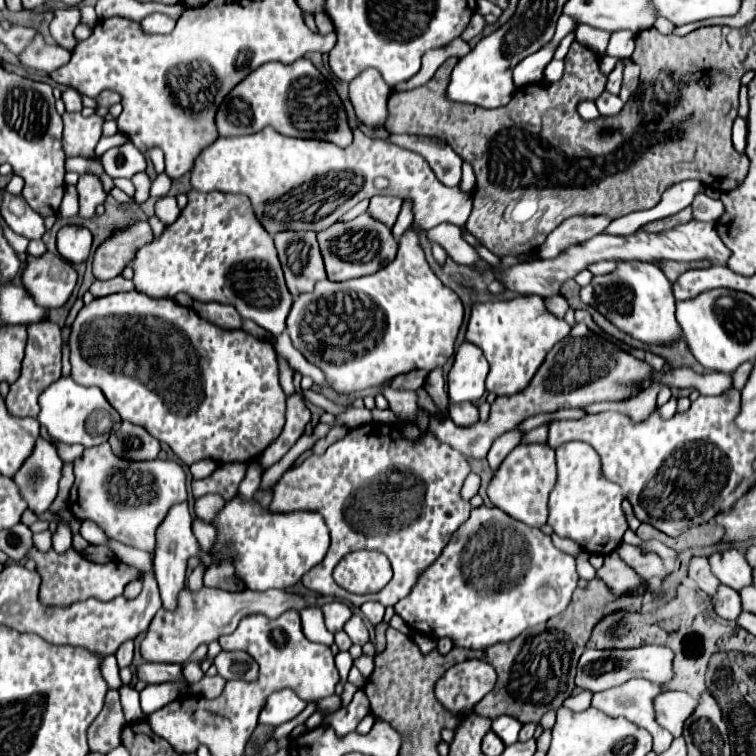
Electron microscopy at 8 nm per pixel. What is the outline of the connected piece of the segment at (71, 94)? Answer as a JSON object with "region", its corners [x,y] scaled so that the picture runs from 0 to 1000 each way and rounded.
{"region":[[[90,115],[85,123],[82,123],[82,134],[87,139],[87,147],[108,147],[108,134],[106,134],[106,126],[101,123],[101,118]]]}

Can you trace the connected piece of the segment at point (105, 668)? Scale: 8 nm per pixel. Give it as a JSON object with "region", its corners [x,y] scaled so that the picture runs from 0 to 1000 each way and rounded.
{"region":[[[151,866],[138,869],[132,874],[132,888],[135,888],[135,896],[138,896],[138,901],[143,903],[146,911],[159,911],[161,901],[156,896],[156,880],[153,880],[153,869]]]}

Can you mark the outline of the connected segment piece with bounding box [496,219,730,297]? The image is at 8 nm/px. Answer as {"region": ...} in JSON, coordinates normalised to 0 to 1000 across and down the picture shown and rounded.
{"region":[[[910,292],[905,298],[897,298],[892,303],[876,306],[876,308],[857,308],[844,306],[831,313],[815,313],[815,311],[788,311],[788,316],[775,319],[772,324],[754,327],[749,335],[743,335],[735,343],[706,343],[701,348],[677,351],[667,358],[659,358],[659,369],[667,377],[667,382],[688,388],[688,390],[714,390],[714,393],[730,393],[741,390],[741,380],[746,372],[757,369],[765,358],[775,356],[775,351],[796,343],[849,343],[849,345],[939,345],[942,351],[960,351],[966,343],[966,329],[955,321],[950,313],[944,295],[929,295],[929,292]]]}

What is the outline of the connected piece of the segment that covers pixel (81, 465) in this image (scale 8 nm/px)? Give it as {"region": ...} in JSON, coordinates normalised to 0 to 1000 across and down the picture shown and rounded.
{"region":[[[135,586],[122,594],[111,594],[111,599],[98,607],[98,644],[93,647],[93,663],[90,671],[98,679],[101,687],[119,687],[124,689],[146,713],[153,713],[164,721],[204,731],[206,724],[206,700],[217,689],[222,673],[230,665],[246,663],[246,628],[241,618],[233,610],[214,610],[214,607],[201,607],[201,610],[169,610],[148,599],[143,586]]]}

